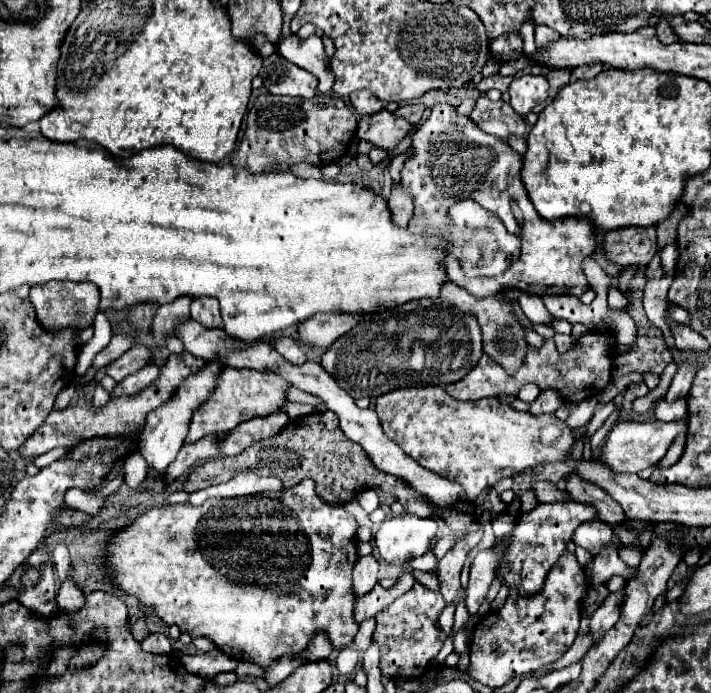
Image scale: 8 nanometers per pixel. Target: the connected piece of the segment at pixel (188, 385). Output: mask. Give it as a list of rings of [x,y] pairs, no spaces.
[[[210,361],[200,373],[190,375],[188,381],[182,383],[178,393],[164,407],[160,407],[160,409],[156,409],[148,415],[148,423],[146,423],[146,427],[140,435],[138,451],[142,453],[142,457],[146,459],[146,463],[152,471],[162,473],[176,459],[180,447],[184,445],[184,437],[188,433],[188,423],[190,423],[190,417],[192,417],[192,411],[194,411],[194,407],[200,405],[200,401],[208,399],[208,395],[214,391],[216,375],[218,375],[220,367],[222,367],[220,361]]]

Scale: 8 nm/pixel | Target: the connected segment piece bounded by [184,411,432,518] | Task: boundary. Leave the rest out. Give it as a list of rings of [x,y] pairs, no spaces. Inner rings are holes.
[[[332,411],[310,413],[304,419],[296,419],[296,421],[288,423],[282,431],[272,435],[270,439],[256,441],[254,445],[244,449],[240,455],[228,457],[228,459],[212,459],[212,461],[204,463],[200,469],[202,469],[202,477],[184,481],[186,493],[194,493],[202,487],[222,483],[222,481],[230,479],[236,469],[260,469],[268,475],[278,477],[284,487],[292,487],[306,477],[312,479],[316,483],[318,497],[328,505],[336,505],[336,503],[346,505],[360,491],[370,489],[370,487],[379,487],[384,493],[396,495],[398,501],[412,514],[427,518],[432,513],[432,509],[424,502],[423,498],[402,480],[382,472],[372,465],[366,451],[358,443],[352,443],[342,433],[338,419],[336,419],[336,415],[332,415]]]

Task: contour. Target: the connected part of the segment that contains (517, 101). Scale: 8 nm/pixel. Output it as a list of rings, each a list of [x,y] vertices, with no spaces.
[[[522,75],[520,79],[514,79],[510,85],[510,105],[512,109],[526,117],[538,103],[548,99],[550,87],[548,79],[544,75]]]

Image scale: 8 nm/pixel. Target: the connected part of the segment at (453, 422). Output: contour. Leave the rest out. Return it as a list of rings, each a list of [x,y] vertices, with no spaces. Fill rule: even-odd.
[[[408,387],[390,391],[376,399],[376,413],[388,439],[400,445],[400,449],[408,457],[416,459],[416,463],[450,481],[458,481],[458,475],[462,475],[462,501],[476,501],[482,491],[490,489],[502,477],[514,477],[524,469],[564,459],[576,437],[576,433],[570,431],[568,425],[556,415],[532,415],[528,411],[516,411],[510,405],[500,403],[500,399],[480,399],[472,403],[454,401],[442,387]]]

